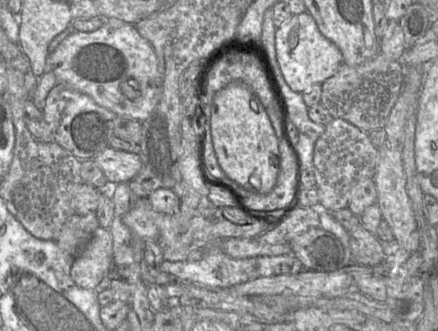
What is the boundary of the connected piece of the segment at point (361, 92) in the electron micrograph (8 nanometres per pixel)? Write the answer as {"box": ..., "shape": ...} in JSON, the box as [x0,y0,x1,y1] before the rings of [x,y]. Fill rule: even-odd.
{"box":[321,53,403,132],"shape":[[[379,53],[357,66],[342,67],[321,84],[321,104],[334,118],[341,118],[364,132],[384,128],[403,89],[403,65]]]}

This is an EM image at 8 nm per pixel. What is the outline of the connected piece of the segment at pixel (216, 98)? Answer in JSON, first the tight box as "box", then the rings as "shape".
{"box":[206,49,280,194],"shape":[[[237,49],[233,51],[231,54],[228,54],[220,62],[218,62],[211,70],[206,92],[206,98],[209,104],[209,111],[211,112],[210,123],[212,144],[220,167],[230,179],[237,182],[241,187],[248,191],[260,194],[268,193],[275,187],[280,170],[280,152],[278,138],[275,133],[275,128],[268,106],[260,95],[260,92],[264,92],[264,83],[262,81],[262,77],[267,77],[266,74],[263,72],[263,62],[267,62],[267,59],[261,51],[245,49]]]}

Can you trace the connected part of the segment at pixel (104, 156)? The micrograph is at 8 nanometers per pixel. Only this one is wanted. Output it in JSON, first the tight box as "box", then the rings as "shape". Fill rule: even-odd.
{"box":[93,147,142,185],"shape":[[[107,147],[93,159],[112,185],[129,183],[142,169],[141,156],[131,151]]]}

